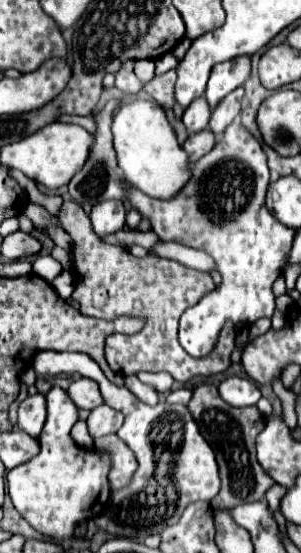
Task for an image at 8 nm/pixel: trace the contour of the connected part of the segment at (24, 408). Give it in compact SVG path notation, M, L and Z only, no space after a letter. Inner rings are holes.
M41 393L29 396L19 406L19 418L17 428L23 432L29 432L31 436L39 436L46 419L46 399Z

